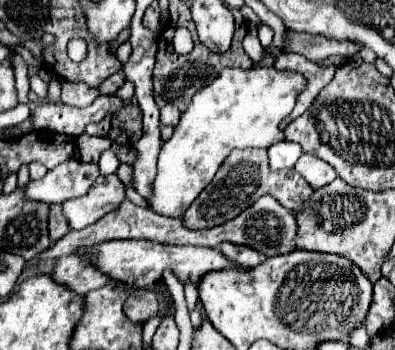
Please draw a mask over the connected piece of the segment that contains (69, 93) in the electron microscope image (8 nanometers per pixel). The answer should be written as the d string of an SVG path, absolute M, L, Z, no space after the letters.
M64 80L60 101L66 103L66 105L72 105L72 107L86 107L98 95L100 93L98 93L96 87L88 87L86 83L72 83L72 81Z

